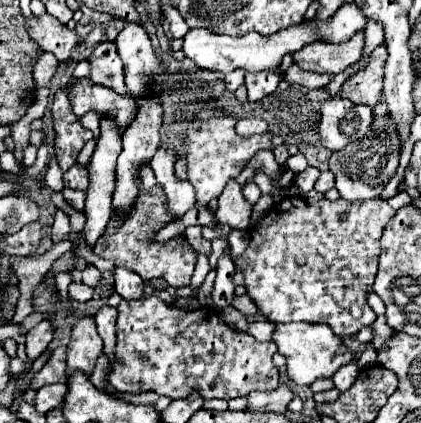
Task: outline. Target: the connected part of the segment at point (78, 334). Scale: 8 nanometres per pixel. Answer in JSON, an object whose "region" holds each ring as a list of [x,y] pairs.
{"region":[[[82,317],[72,329],[72,341],[68,345],[68,359],[66,359],[66,377],[74,375],[76,371],[90,377],[96,359],[100,355],[102,355],[102,343],[96,331],[96,323],[92,317]]]}

